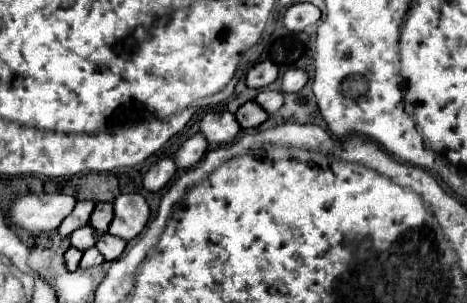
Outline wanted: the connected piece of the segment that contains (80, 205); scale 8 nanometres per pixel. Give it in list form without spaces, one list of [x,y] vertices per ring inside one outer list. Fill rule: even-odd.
[[[85,200],[85,202],[77,202],[77,206],[73,208],[73,212],[61,222],[61,226],[57,228],[57,234],[59,238],[67,238],[71,236],[79,226],[85,226],[89,222],[89,216],[93,212],[93,206],[95,202],[91,200]]]

